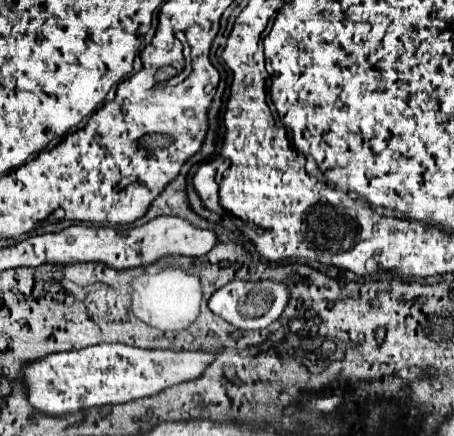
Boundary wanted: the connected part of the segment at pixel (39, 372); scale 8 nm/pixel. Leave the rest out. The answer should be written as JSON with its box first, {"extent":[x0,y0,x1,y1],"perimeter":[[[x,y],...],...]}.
{"extent":[24,344,212,416],"perimeter":[[[98,344],[82,350],[50,354],[40,362],[24,366],[24,376],[30,404],[40,412],[62,416],[94,406],[122,404],[154,396],[170,386],[200,378],[212,362],[212,352],[146,352],[124,344]]]}

